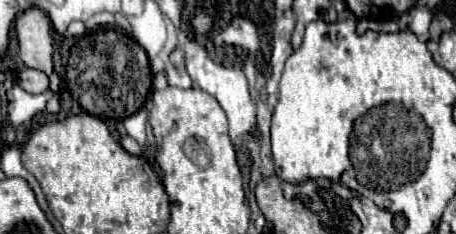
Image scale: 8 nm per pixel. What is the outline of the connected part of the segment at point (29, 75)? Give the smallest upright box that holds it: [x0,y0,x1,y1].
[19,68,49,94]

